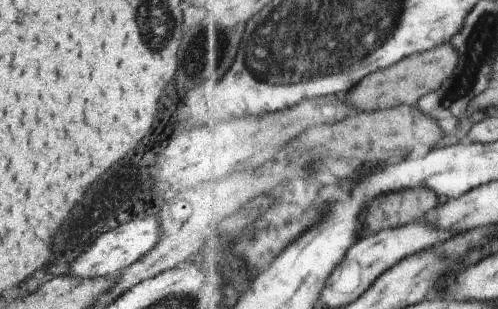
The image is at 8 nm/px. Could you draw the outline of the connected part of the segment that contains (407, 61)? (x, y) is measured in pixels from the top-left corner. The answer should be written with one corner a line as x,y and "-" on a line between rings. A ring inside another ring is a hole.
452,42
450,46
440,46
424,54
408,56
392,68
394,72
390,72
388,68
388,70
380,70
372,74
372,78
366,78
358,88
350,92
350,98
346,100
355,111
377,112
404,104
416,105
422,98
439,90
450,78
454,77
456,70
459,69
459,62
460,50
457,50

